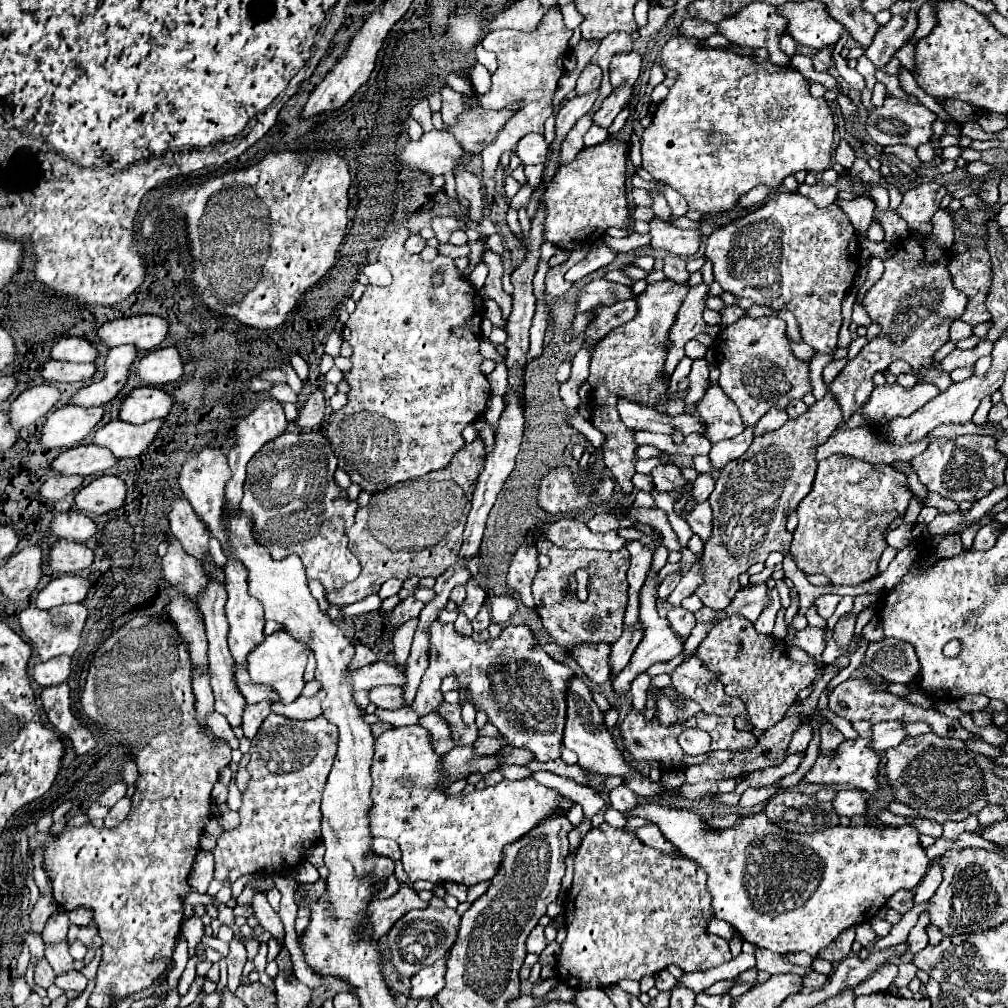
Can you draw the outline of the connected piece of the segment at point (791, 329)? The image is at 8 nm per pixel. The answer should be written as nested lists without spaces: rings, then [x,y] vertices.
[[[779,310],[775,316],[786,321],[786,335],[790,341],[799,342],[802,340],[799,326],[792,312],[789,312],[787,310]]]

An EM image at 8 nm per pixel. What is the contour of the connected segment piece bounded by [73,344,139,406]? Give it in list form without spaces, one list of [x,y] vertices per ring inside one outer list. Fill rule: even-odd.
[[[133,344],[111,348],[107,362],[105,362],[103,380],[93,382],[87,388],[81,388],[75,394],[73,404],[77,404],[77,406],[101,406],[101,404],[111,402],[127,384],[127,376],[129,376],[133,360],[137,358],[137,352],[139,352],[137,346],[133,346]]]

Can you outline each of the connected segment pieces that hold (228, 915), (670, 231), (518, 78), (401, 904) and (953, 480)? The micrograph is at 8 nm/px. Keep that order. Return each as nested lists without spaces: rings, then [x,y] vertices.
[[[217,904],[217,910],[219,910],[219,922],[225,924],[225,926],[229,926],[233,930],[235,938],[241,938],[239,926],[235,926],[235,914],[233,914],[233,910],[229,906],[225,906],[225,904]]]
[[[663,220],[651,222],[651,246],[661,248],[665,252],[677,254],[681,258],[691,258],[701,246],[701,232],[699,230],[683,230]]]
[[[555,10],[549,12],[547,18],[543,18],[539,30],[535,32],[517,32],[517,30],[493,30],[483,38],[483,48],[491,50],[497,54],[497,62],[499,68],[497,72],[491,76],[493,80],[493,88],[491,92],[487,92],[485,96],[479,98],[481,108],[487,110],[501,110],[503,106],[509,106],[517,100],[525,102],[525,110],[517,112],[511,122],[507,122],[507,126],[499,132],[499,138],[487,146],[487,150],[483,150],[483,182],[485,182],[485,194],[487,194],[487,202],[493,200],[493,190],[495,190],[495,168],[499,164],[499,158],[503,152],[511,150],[519,138],[523,138],[529,132],[543,132],[543,124],[545,120],[551,116],[553,112],[553,94],[557,88],[559,78],[563,76],[565,68],[563,68],[563,58],[569,54],[569,38],[573,36],[573,32],[563,24],[563,16]]]
[[[401,884],[399,892],[383,902],[375,902],[375,906],[371,906],[371,928],[375,930],[375,938],[381,938],[383,934],[387,934],[391,930],[391,926],[403,918],[407,912],[411,910],[423,910],[427,908],[429,902],[419,900],[417,892],[411,890],[409,886]]]
[[[959,436],[955,440],[933,440],[929,448],[911,460],[913,470],[929,492],[937,492],[953,502],[977,502],[995,486],[1003,484],[1007,458],[995,446],[993,436]]]

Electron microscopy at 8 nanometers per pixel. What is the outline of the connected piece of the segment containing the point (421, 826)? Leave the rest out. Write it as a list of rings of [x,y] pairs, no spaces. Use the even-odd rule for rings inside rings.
[[[405,726],[385,730],[375,740],[375,756],[371,766],[371,832],[373,836],[387,836],[397,840],[401,846],[401,862],[411,882],[429,880],[433,884],[463,884],[475,886],[483,880],[495,876],[503,862],[503,848],[517,842],[541,822],[553,816],[565,816],[573,802],[561,796],[557,790],[539,784],[535,778],[525,780],[503,780],[497,786],[487,786],[485,790],[475,790],[471,794],[459,793],[447,796],[443,788],[443,764],[441,756],[435,754],[431,746],[431,734],[423,726]]]

